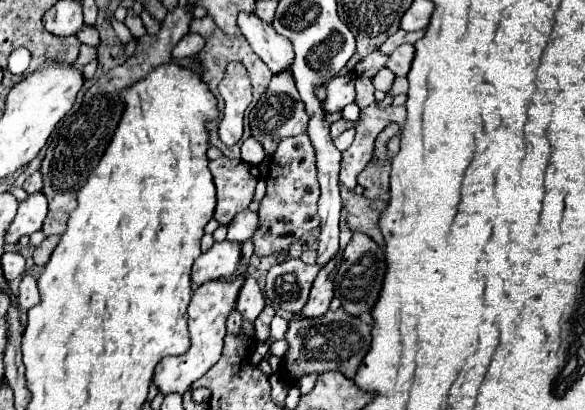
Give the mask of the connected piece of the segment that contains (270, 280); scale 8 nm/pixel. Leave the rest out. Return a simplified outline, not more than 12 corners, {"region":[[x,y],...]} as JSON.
{"region":[[300,259],[274,265],[266,299],[298,315],[320,265]]}

